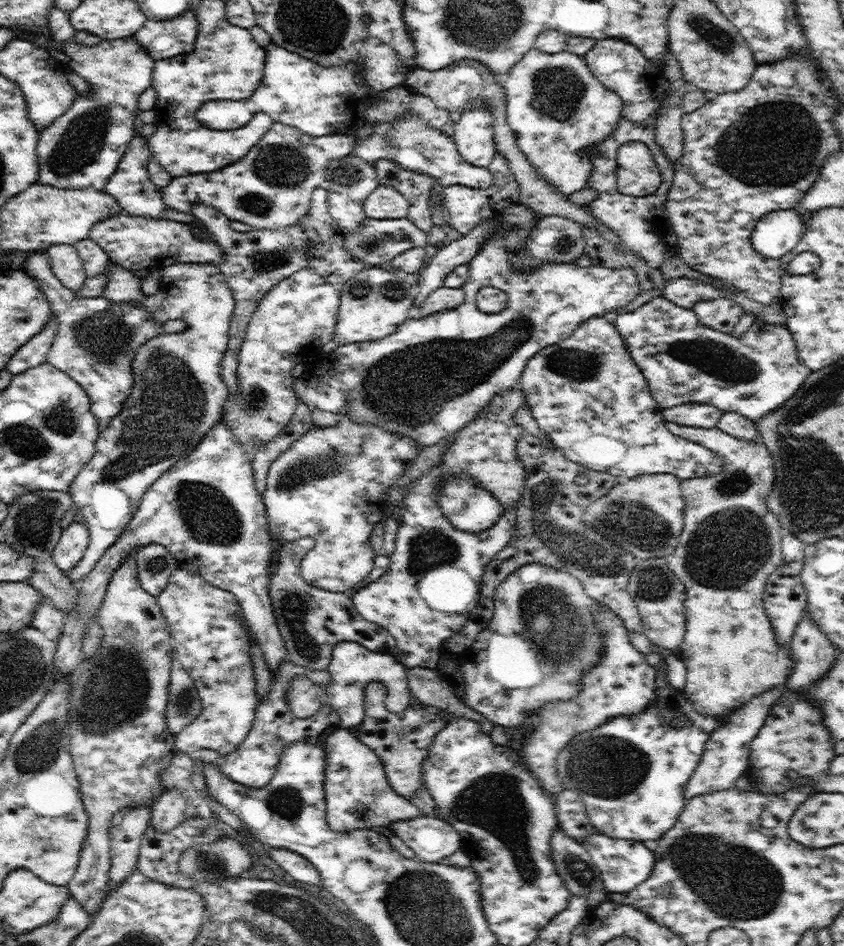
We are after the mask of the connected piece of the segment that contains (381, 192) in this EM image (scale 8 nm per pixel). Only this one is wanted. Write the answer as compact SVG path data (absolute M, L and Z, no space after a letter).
M378 185L378 188L364 200L367 218L399 219L409 213L409 202L392 186Z

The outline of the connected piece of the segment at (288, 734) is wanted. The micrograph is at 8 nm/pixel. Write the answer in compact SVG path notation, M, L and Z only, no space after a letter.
M284 660L278 676L276 674L272 676L272 690L270 690L268 698L258 702L256 717L246 740L219 760L220 770L228 778L232 778L234 782L248 786L248 788L262 788L275 775L278 762L280 762L280 754L284 752L286 746L290 746L294 742L324 744L330 734L342 728L339 715L332 706L322 706L317 712L314 712L313 717L306 719L306 721L295 719L295 715L291 712L288 701L286 701L286 696L288 696L292 680L304 676L307 676L316 686L328 686L328 682L330 682L328 669L308 670L304 666L296 666L294 662Z

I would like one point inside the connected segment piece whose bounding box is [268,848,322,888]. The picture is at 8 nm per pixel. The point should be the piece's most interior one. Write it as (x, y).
(299, 867)

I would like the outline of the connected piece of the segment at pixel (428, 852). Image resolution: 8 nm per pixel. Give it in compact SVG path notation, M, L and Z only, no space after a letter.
M418 815L410 819L394 821L391 826L394 835L401 838L419 861L440 863L462 848L462 838L456 829L440 817Z

